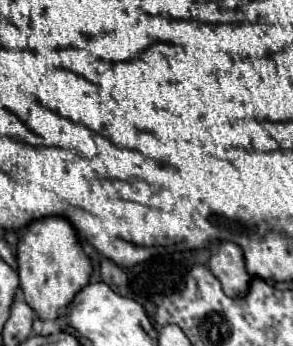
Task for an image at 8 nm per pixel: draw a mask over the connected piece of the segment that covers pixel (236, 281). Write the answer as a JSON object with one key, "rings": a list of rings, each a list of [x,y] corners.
{"rings":[[[221,242],[209,260],[209,268],[229,298],[243,298],[249,292],[251,276],[245,270],[243,250],[235,242]]]}

